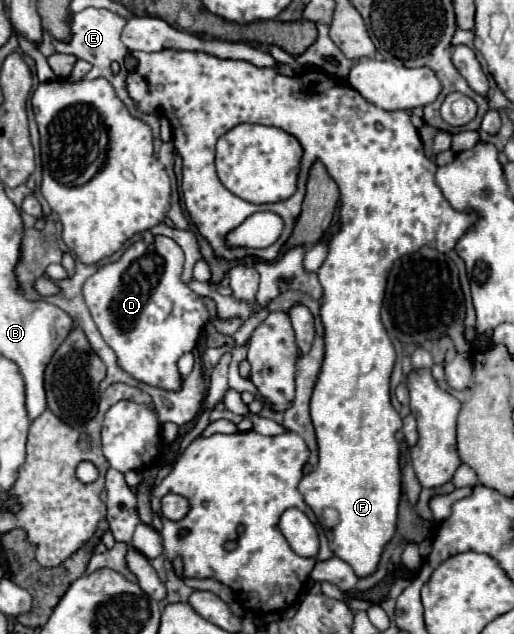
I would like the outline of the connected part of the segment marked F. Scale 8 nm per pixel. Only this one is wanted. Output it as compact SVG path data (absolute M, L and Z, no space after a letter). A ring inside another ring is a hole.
M133 51L131 55L139 63L135 73L127 77L127 89L143 113L161 111L169 119L173 127L175 151L183 157L183 201L191 221L211 243L215 255L225 259L241 259L245 255L253 255L263 261L273 261L291 235L295 217L299 217L311 161L321 159L341 189L341 231L330 239L327 257L317 272L325 295L321 305L321 321L325 325L325 359L311 397L311 421L317 435L319 463L309 475L301 479L299 493L315 515L321 517L325 507L333 507L339 513L339 523L327 529L331 551L335 557L349 563L357 577L369 577L375 573L385 545L395 535L397 505L401 495L399 445L395 441L395 431L401 429L401 417L389 399L389 377L395 363L395 349L381 323L381 303L385 297L387 275L399 257L415 253L423 245L431 245L441 253L449 253L463 237L463 233L477 223L479 215L475 211L457 211L443 197L435 183L437 163L425 157L423 143L407 111L385 111L369 105L341 79L313 69L301 73L299 79L285 77L275 73L275 69L255 69L255 65L247 65L247 61L223 61L219 57L207 57L207 53L191 51ZM239 123L279 127L301 143L301 169L297 177L297 191L291 195L291 199L271 205L255 205L239 199L221 185L215 173L215 143L221 135ZM257 211L275 211L283 219L285 227L281 237L265 249L225 247L227 233Z

